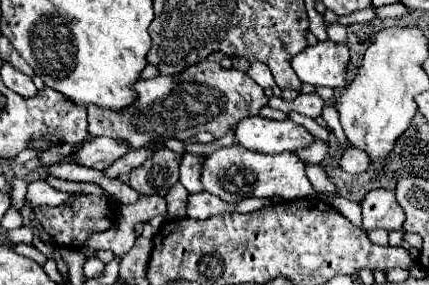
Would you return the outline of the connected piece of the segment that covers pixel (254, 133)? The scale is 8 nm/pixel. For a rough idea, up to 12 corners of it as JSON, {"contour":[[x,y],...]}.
{"contour":[[245,118],[237,144],[277,154],[299,150],[313,136],[293,120]]}

